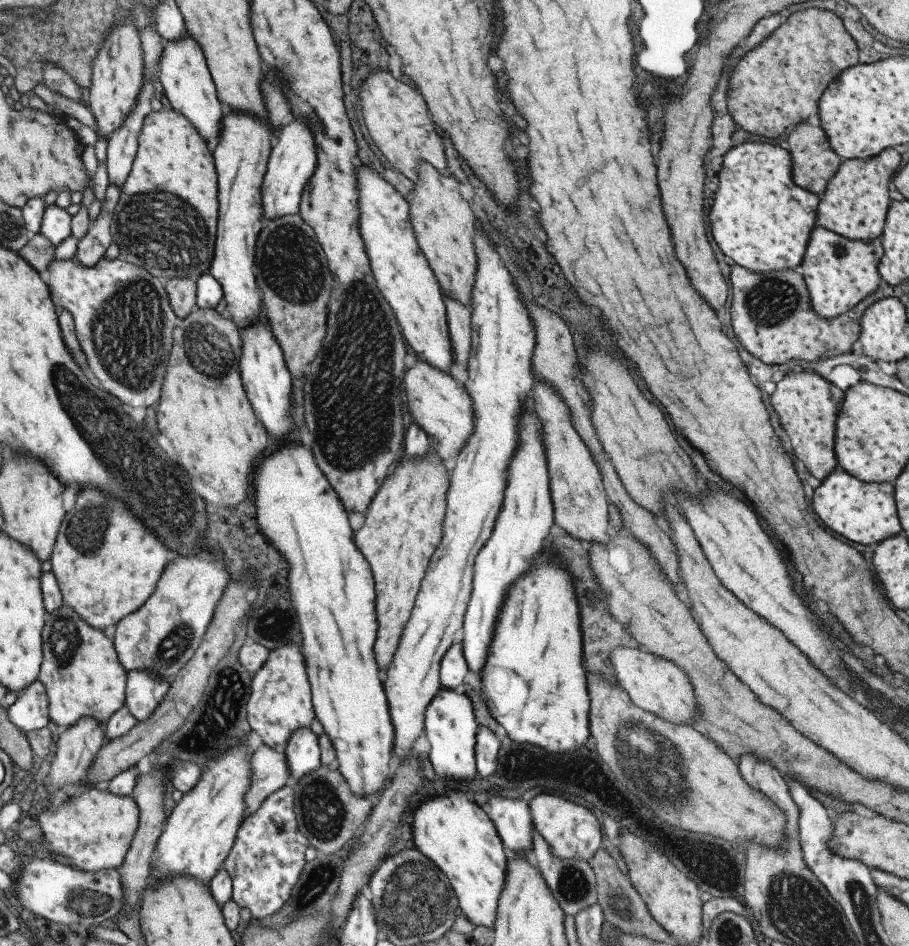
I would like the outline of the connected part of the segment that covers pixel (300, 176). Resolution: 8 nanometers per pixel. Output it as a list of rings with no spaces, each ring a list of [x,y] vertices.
[[[302,122],[288,124],[280,136],[276,146],[272,148],[268,172],[266,172],[262,183],[262,210],[264,210],[264,221],[274,220],[286,214],[296,214],[300,204],[302,188],[306,186],[308,179],[313,175],[316,166],[316,154],[314,154],[314,142],[310,138],[312,134]]]

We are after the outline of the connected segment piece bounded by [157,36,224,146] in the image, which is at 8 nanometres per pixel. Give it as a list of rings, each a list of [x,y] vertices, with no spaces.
[[[186,36],[182,40],[168,41],[164,44],[157,70],[158,80],[172,108],[180,112],[182,116],[186,116],[198,134],[213,146],[220,138],[220,124],[222,124],[224,112],[222,112],[222,104],[216,98],[216,88],[198,44]]]

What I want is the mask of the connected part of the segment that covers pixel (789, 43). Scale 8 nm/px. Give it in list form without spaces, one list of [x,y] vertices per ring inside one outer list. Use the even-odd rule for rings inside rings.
[[[803,8],[800,12],[792,12],[788,22],[784,22],[768,40],[764,40],[760,48],[746,52],[734,66],[728,92],[728,112],[746,132],[764,138],[778,138],[819,113],[819,100],[826,86],[836,80],[840,72],[859,63],[858,51],[856,41],[833,12],[819,8]]]

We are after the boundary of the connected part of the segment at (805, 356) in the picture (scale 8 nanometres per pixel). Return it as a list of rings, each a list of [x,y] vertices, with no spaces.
[[[732,264],[732,326],[738,342],[756,358],[774,366],[788,360],[815,363],[850,352],[861,331],[860,318],[844,313],[835,319],[820,318],[812,308],[803,276],[795,270],[752,272]]]

